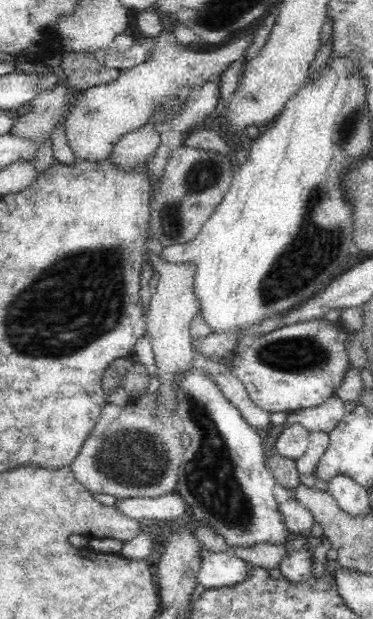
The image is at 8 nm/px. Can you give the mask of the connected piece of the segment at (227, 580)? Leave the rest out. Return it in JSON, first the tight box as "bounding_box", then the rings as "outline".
{"bounding_box":[198,552,252,590],"outline":[[[228,552],[208,555],[201,561],[198,579],[206,590],[232,587],[251,574],[252,565]]]}

